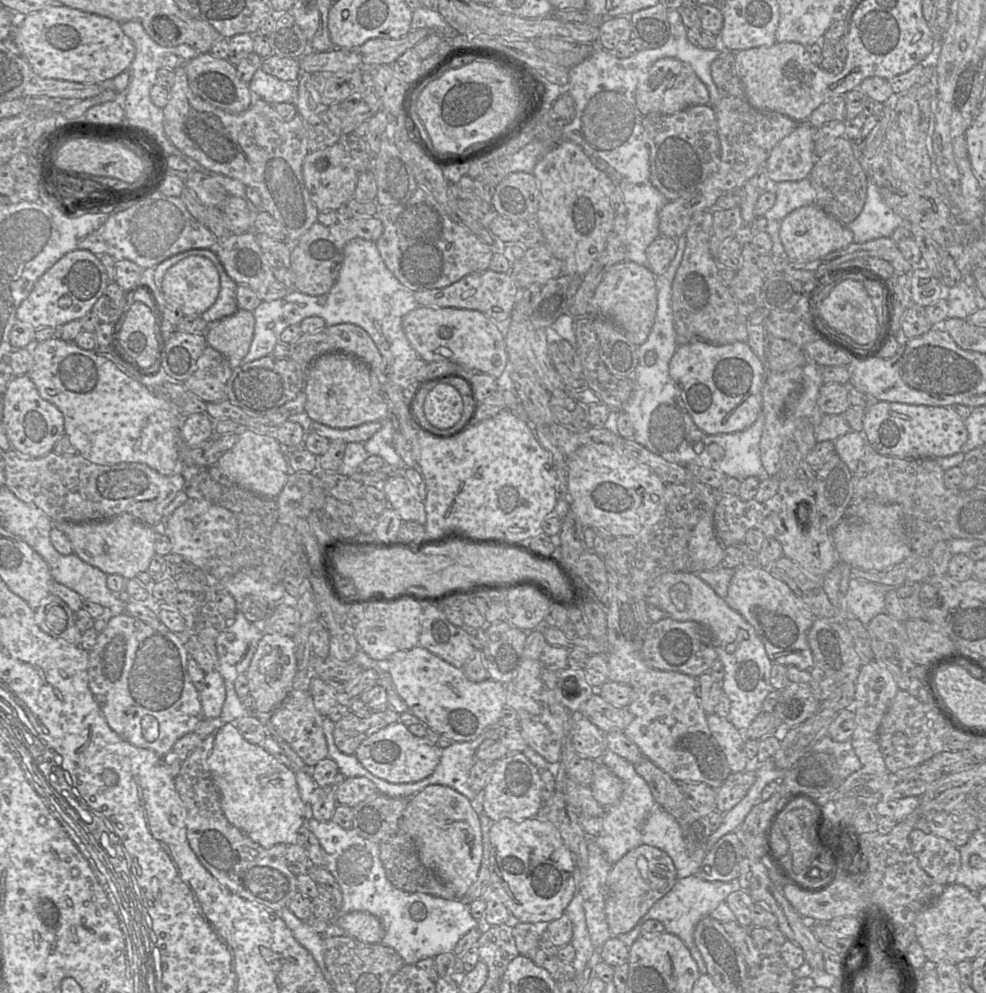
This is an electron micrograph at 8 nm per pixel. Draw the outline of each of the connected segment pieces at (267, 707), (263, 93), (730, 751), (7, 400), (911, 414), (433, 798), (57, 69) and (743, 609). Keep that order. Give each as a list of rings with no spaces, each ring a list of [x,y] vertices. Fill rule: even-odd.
[[[264,632],[251,663],[245,672],[250,695],[255,701],[255,713],[272,714],[292,689],[297,673],[297,659],[293,637]]]
[[[259,68],[248,84],[256,98],[275,105],[278,103],[293,103],[296,99],[296,83],[282,81],[267,74]]]
[[[708,714],[706,719],[713,737],[725,755],[731,772],[756,771],[757,760],[756,758],[750,760],[747,757],[741,730],[738,730],[728,719],[717,714]]]
[[[27,374],[15,376],[3,397],[4,409],[1,424],[12,448],[30,457],[43,457],[52,452],[56,442],[65,435],[64,417],[61,411],[40,396]]]
[[[878,401],[866,409],[862,434],[877,453],[897,458],[940,458],[961,452],[968,439],[962,419],[945,406]]]
[[[429,785],[413,795],[399,825],[413,840],[420,862],[452,888],[459,900],[476,881],[483,857],[481,824],[471,802],[445,785]]]
[[[65,5],[47,6],[24,16],[17,15],[17,27],[13,32],[13,42],[17,51],[41,78],[77,83],[98,84],[112,79],[128,70],[135,57],[135,46],[123,32],[121,23]]]
[[[745,565],[736,568],[725,600],[754,628],[772,662],[793,665],[805,671],[810,671],[814,666],[807,632],[816,617],[786,583],[767,568]]]

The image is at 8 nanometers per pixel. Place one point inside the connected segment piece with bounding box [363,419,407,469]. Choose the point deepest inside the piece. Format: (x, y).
(381, 443)

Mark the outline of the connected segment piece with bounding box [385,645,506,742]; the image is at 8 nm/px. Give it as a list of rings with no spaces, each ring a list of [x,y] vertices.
[[[419,645],[410,650],[396,652],[385,665],[393,687],[406,704],[408,711],[427,724],[431,730],[454,742],[471,741],[481,736],[491,725],[498,722],[502,710],[506,707],[504,684],[491,678],[478,683],[472,682],[462,669],[456,668]]]

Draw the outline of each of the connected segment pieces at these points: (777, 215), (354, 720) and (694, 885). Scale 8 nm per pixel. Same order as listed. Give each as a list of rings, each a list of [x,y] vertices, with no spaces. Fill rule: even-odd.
[[[808,178],[799,181],[769,182],[769,190],[776,194],[774,206],[765,214],[768,233],[773,242],[772,255],[786,258],[779,230],[783,219],[792,211],[807,205],[816,205],[815,190]]]
[[[389,707],[361,718],[348,712],[334,723],[333,738],[336,747],[346,755],[355,754],[359,745],[370,735],[399,721],[399,714]]]
[[[696,875],[678,879],[672,889],[648,910],[634,928],[625,934],[621,934],[618,938],[627,947],[630,947],[640,936],[641,927],[646,921],[650,919],[659,920],[664,924],[666,932],[678,936],[685,943],[698,966],[700,974],[707,974],[705,962],[694,941],[695,927],[703,918],[711,916],[712,912],[722,902],[726,902],[731,893],[738,890],[740,890],[740,887],[737,880],[732,882],[711,882]]]

